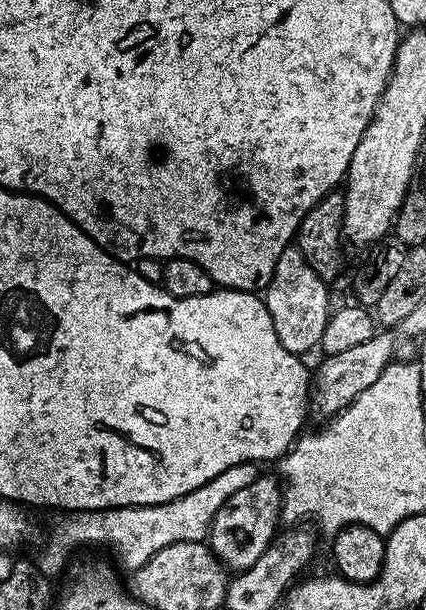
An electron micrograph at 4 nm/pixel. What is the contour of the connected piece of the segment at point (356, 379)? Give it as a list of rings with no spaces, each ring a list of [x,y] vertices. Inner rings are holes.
[[[376,332],[372,340],[364,344],[353,346],[345,352],[325,355],[321,359],[323,362],[319,364],[318,371],[315,369],[312,374],[309,409],[313,413],[315,410],[322,420],[329,420],[354,403],[356,396],[360,396],[364,388],[370,387],[377,380],[389,362],[395,361],[394,349],[397,348],[398,342],[390,334],[393,333]]]

